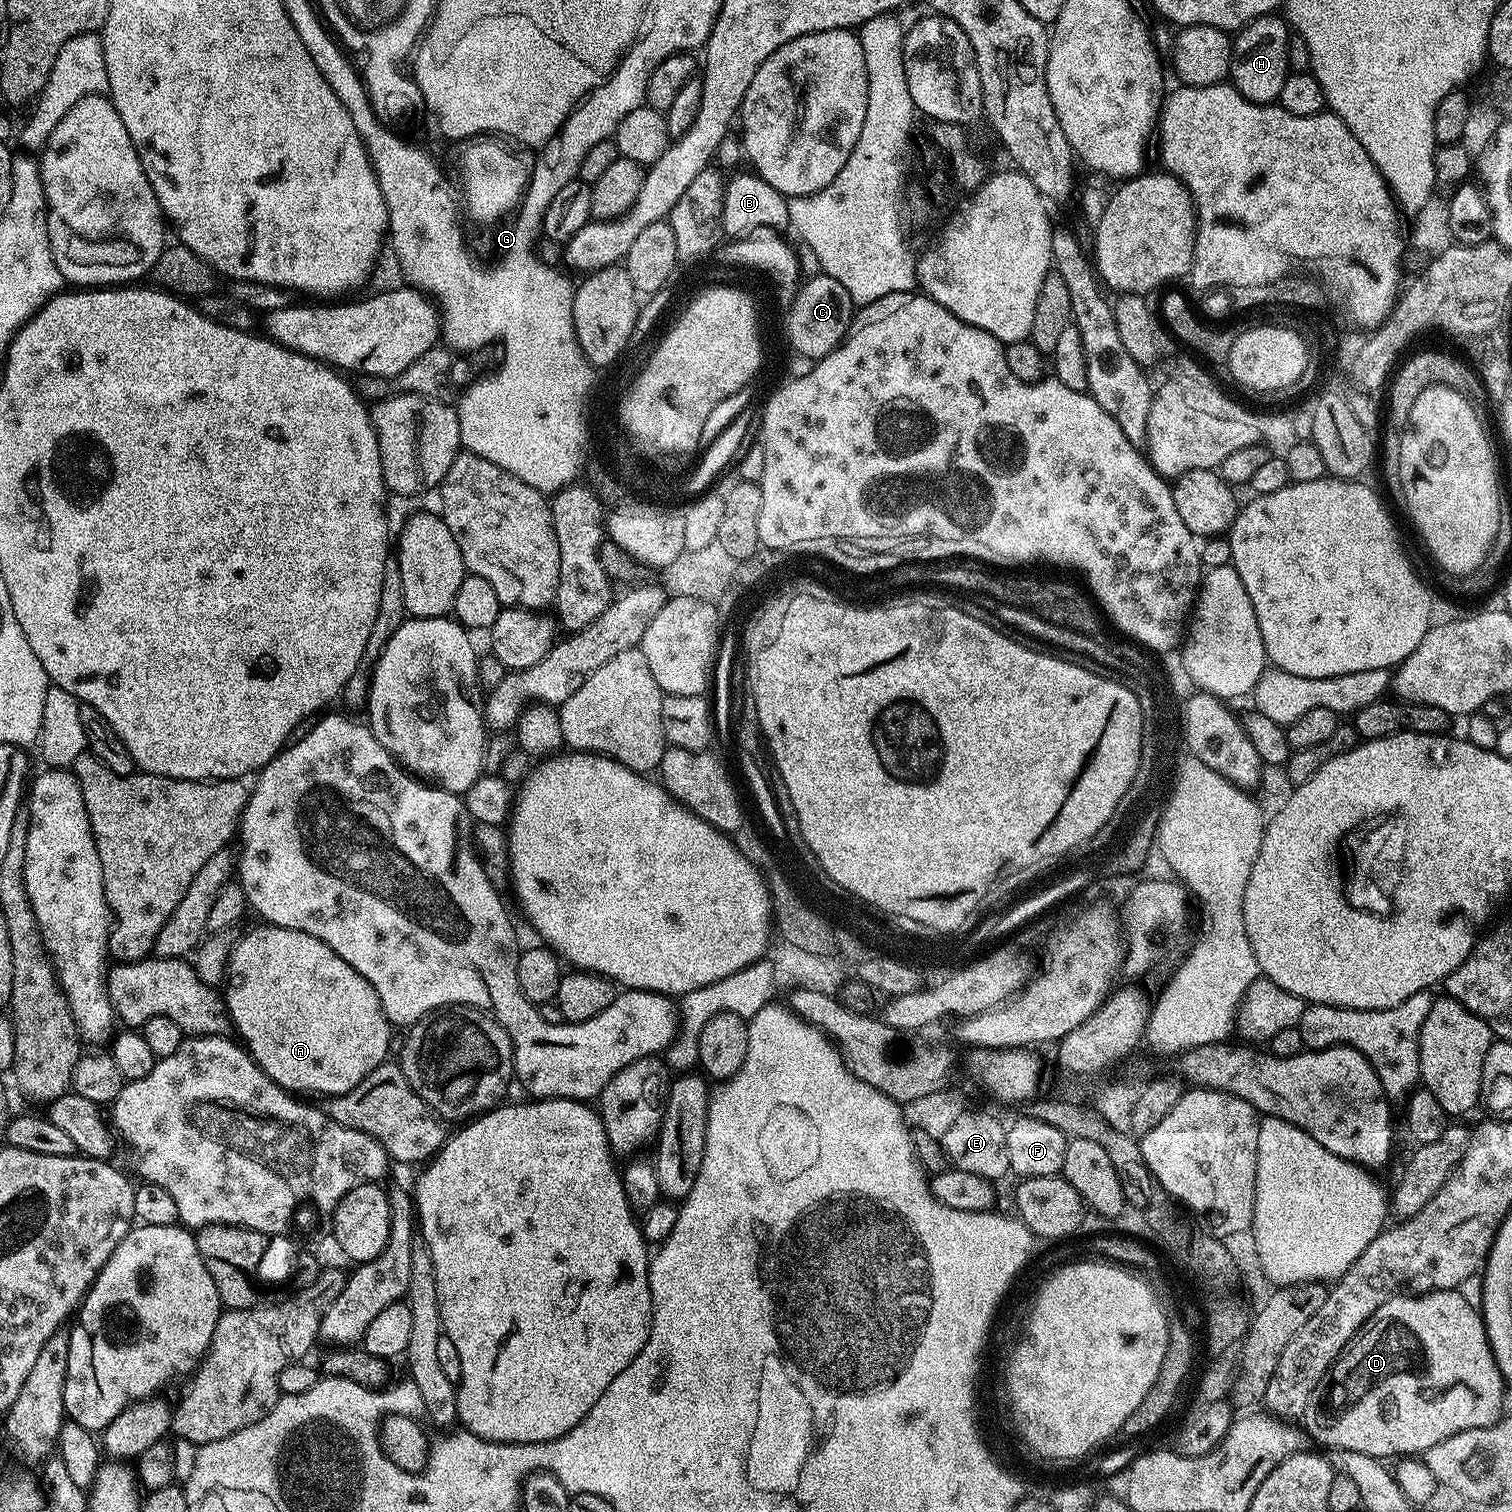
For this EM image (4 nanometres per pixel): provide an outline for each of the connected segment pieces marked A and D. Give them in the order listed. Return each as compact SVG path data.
M264 924L259 927L250 929L237 944L235 941L228 953L226 973L228 993L225 991L222 999L227 1007L228 1019L234 1032L236 1028L237 1034L235 1033L235 1035L242 1041L243 1047L252 1057L252 1061L284 1091L293 1094L317 1092L318 1095L324 1096L323 1098L346 1095L350 1090L354 1090L354 1086L358 1086L358 1082L362 1082L362 1078L366 1078L366 1074L370 1074L370 1070L374 1070L389 1059L388 1043L394 1036L394 1028L389 1024L386 1014L382 1010L382 1002L378 998L374 986L370 986L370 982L366 982L366 978L362 978L362 974L358 974L358 970L354 970L354 966L350 966L342 958L338 958L338 954L334 954L334 950L330 950L330 946L326 946L326 942L322 942L302 930L276 928L272 924Z
M1433 1290L1423 1294L1397 1294L1382 1306L1378 1306L1378 1310L1373 1314L1371 1320L1364 1325L1356 1339L1332 1363L1328 1375L1320 1381L1319 1386L1310 1394L1308 1405L1302 1417L1302 1425L1304 1424L1305 1430L1321 1444L1321 1446L1319 1445L1321 1449L1336 1448L1335 1450L1340 1452L1370 1454L1377 1458L1389 1458L1388 1456L1404 1458L1409 1454L1423 1454L1426 1450L1430 1450L1430 1446L1438 1446L1438 1442L1442 1438L1450 1438L1462 1430L1484 1428L1488 1424L1495 1424L1505 1411L1504 1396L1506 1396L1504 1380L1502 1374L1499 1373L1498 1366L1495 1365L1494 1354L1491 1353L1481 1309L1474 1309L1473 1306L1470 1306L1458 1290L1450 1292Z

